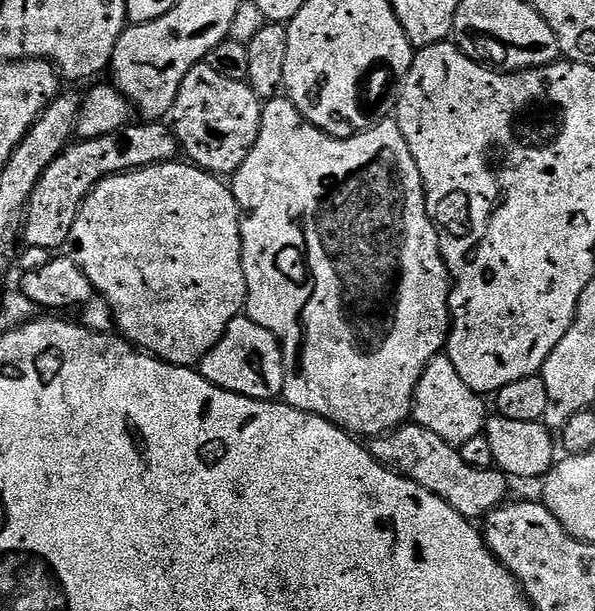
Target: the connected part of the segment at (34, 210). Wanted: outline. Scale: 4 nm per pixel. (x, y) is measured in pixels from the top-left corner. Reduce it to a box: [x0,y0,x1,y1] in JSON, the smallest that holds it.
[23,123,178,249]

